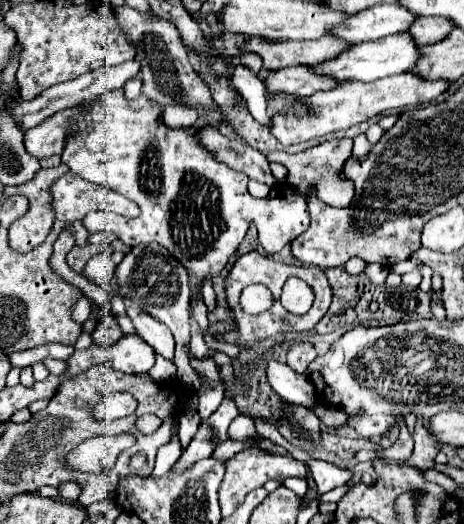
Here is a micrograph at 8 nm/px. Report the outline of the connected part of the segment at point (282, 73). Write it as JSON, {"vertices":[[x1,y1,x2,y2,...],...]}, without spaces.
{"vertices":[[292,66,284,70,270,72,264,80,268,90,272,92,288,92,296,96,312,96,318,90,328,90,332,86,340,86,340,82,332,82,332,78,324,78,322,74,312,74,310,66]]}

